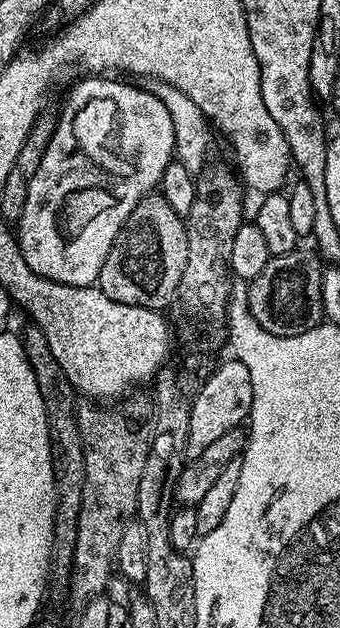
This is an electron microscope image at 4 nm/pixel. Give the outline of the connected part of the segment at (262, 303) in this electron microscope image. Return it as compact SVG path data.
M297 248L286 255L271 257L270 262L264 264L264 272L253 278L246 288L248 308L256 324L276 336L296 336L321 326L324 319L319 277L320 258L317 253L309 254L303 248Z

